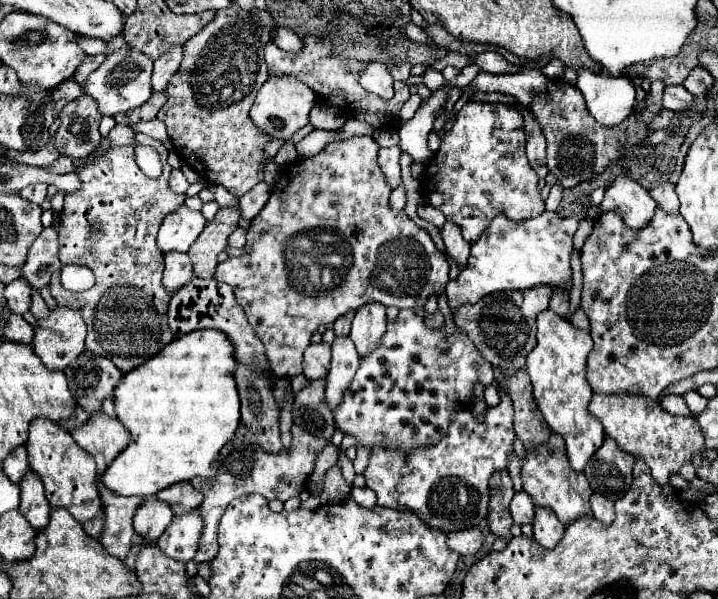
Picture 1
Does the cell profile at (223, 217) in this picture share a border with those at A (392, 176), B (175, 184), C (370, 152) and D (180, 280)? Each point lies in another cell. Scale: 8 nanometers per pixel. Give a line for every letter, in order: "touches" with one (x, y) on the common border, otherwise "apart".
A: apart
B: apart
C: touches (215, 269)
D: touches (191, 264)

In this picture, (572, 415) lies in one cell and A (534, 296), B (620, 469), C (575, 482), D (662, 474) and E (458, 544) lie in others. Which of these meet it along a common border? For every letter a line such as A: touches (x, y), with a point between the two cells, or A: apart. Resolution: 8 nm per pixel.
A: touches (536, 337)
B: touches (593, 454)
C: touches (566, 453)
D: touches (595, 417)
E: apart

